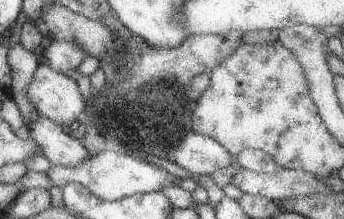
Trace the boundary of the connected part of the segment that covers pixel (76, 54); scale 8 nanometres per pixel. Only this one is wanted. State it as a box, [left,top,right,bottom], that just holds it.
[45,38,85,73]

